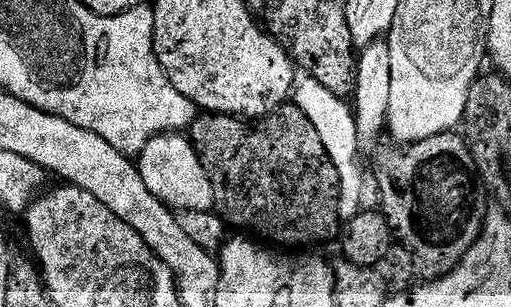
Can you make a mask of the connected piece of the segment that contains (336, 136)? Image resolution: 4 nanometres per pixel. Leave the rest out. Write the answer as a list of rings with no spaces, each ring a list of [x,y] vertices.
[[[304,77],[302,82],[298,89],[294,91],[294,105],[299,106],[301,112],[305,112],[305,116],[309,116],[313,128],[317,128],[317,132],[321,136],[321,144],[325,144],[325,152],[329,152],[329,156],[337,168],[340,219],[352,218],[361,209],[359,197],[363,194],[363,174],[359,171],[361,147],[357,140],[357,124],[352,107],[344,99],[337,97],[333,92],[329,92],[321,84],[317,84],[317,80]]]

